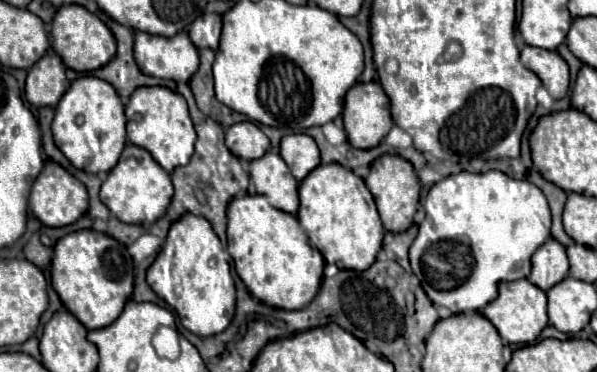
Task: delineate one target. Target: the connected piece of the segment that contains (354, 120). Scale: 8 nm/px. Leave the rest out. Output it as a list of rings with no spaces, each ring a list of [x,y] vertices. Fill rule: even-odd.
[[[377,81],[355,83],[349,89],[349,95],[345,97],[343,123],[345,123],[347,139],[355,149],[373,149],[385,139],[385,135],[393,127],[393,119],[391,119],[391,113],[389,113],[389,99],[387,99],[383,87]]]

